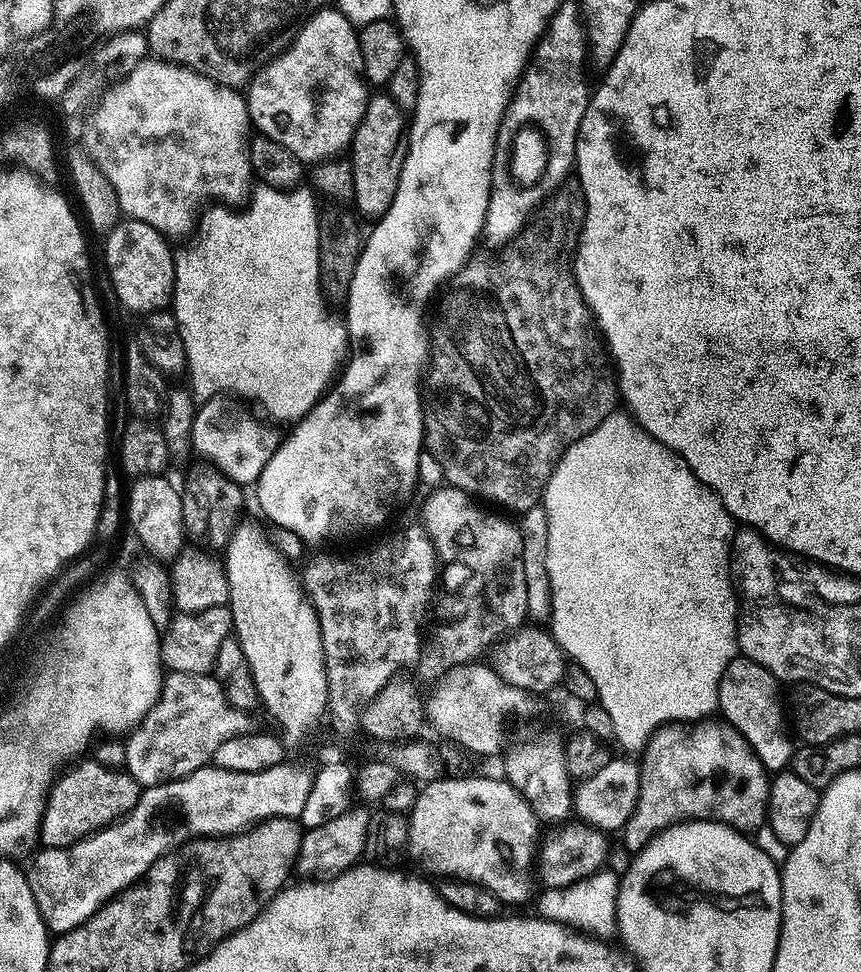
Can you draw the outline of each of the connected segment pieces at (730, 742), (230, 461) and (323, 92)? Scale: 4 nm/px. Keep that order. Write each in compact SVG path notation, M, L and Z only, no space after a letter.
M714 721L664 725L648 740L640 758L638 802L622 829L629 853L642 851L657 833L682 821L718 820L745 834L765 825L768 772L737 729Z
M213 398L205 400L197 407L196 417L193 420L191 451L198 454L204 460L209 460L211 467L223 476L229 476L235 484L241 486L255 485L256 479L262 474L262 470L266 466L270 455L270 444L268 448L268 440L264 437L264 432L260 429L259 424L251 420L248 416L235 416L226 405L223 399Z
M332 6L313 12L299 25L287 47L259 65L248 81L246 99L251 127L256 128L259 135L282 142L282 146L286 146L286 150L290 150L290 154L297 156L301 162L325 161L343 153L340 151L351 145L358 122L362 122L362 114L368 105L370 88L362 75L363 70L360 38L351 21Z

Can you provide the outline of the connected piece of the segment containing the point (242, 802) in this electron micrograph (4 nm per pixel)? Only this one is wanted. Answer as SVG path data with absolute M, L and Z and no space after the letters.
M290 762L279 764L278 766L270 766L270 770L258 770L254 774L238 774L232 770L222 770L215 766L205 766L194 770L190 774L186 774L180 780L167 780L164 784L154 784L145 787L141 791L138 802L127 814L120 817L114 824L108 825L107 828L101 828L99 832L95 832L92 836L87 836L84 840L79 840L77 844L72 844L68 848L45 848L39 849L40 853L32 860L32 869L27 869L26 875L30 882L30 890L34 890L34 902L38 902L38 910L44 919L44 925L48 928L49 933L59 934L69 932L77 928L82 922L88 919L97 912L107 900L113 900L115 896L119 896L125 888L131 888L141 878L148 875L150 866L154 866L154 862L160 859L166 852L173 852L181 844L187 844L190 840L202 840L205 838L223 838L225 836L237 836L239 832L246 832L257 824L263 824L264 821L272 818L290 818L297 819L305 809L306 800L314 793L314 780L311 775L304 773L300 768L294 768Z

